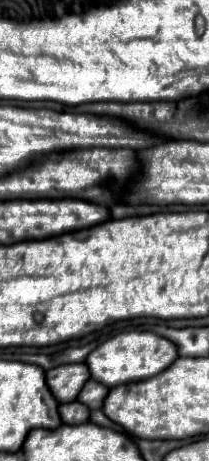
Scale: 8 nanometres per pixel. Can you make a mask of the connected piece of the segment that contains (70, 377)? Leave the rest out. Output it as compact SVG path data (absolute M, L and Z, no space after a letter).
M83 363L59 365L59 367L49 369L45 377L47 377L47 385L51 393L55 395L55 399L59 403L71 403L77 399L81 387L89 379L89 371L87 371L87 365L83 367Z

